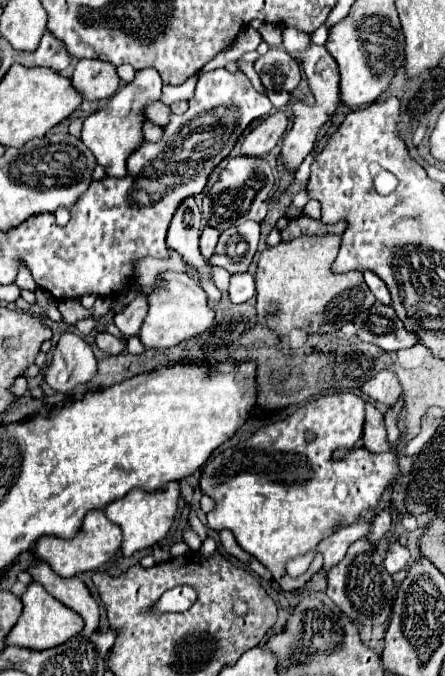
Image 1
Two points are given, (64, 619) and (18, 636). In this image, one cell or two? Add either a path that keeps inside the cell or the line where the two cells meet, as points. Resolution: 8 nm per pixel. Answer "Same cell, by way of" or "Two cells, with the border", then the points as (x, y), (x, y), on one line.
Same cell, by way of (32, 640)

